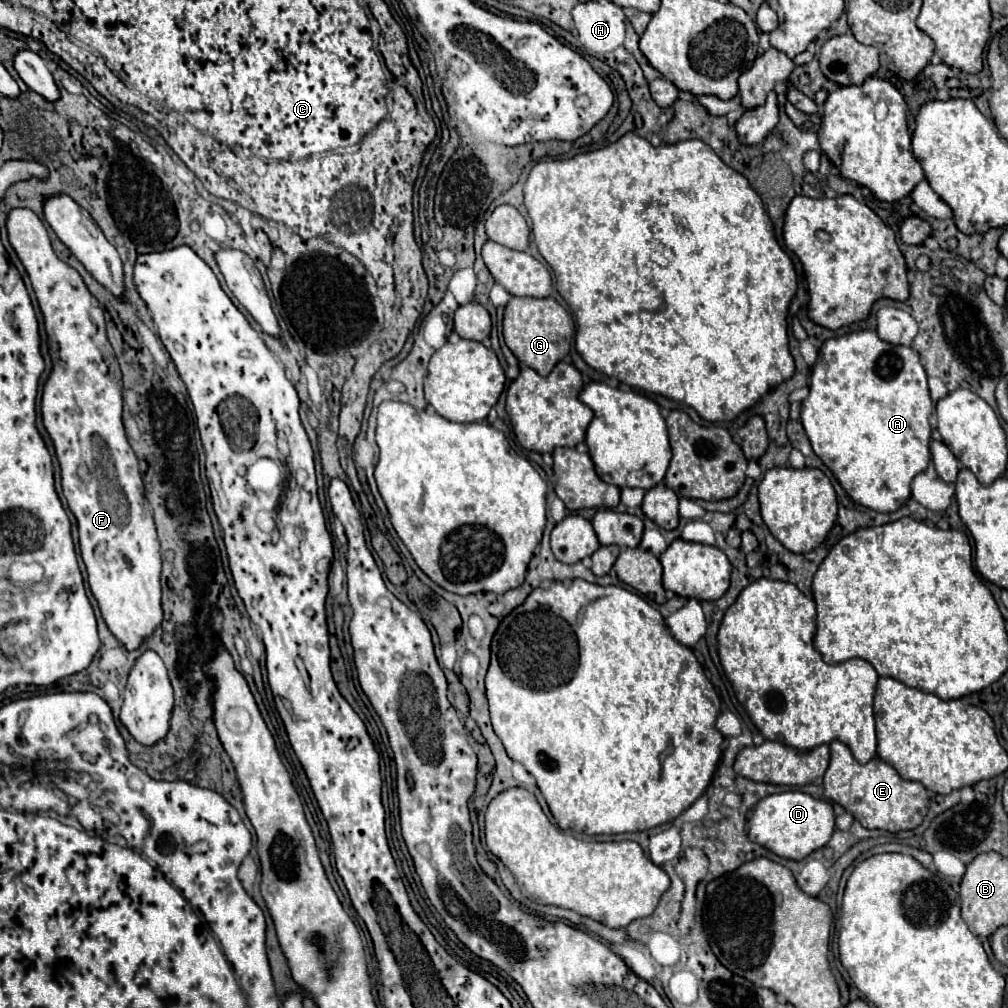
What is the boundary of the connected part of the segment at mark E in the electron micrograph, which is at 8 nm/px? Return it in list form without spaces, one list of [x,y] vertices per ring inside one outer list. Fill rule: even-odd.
[[[838,740],[830,744],[830,766],[823,776],[823,795],[826,800],[844,806],[844,810],[870,830],[914,830],[928,812],[928,792],[920,782],[900,778],[898,772],[880,758],[872,758],[866,764],[856,762],[848,746]]]

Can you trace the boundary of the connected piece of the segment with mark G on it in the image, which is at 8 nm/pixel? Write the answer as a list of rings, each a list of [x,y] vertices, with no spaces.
[[[512,296],[512,300],[508,302],[504,312],[504,342],[522,364],[536,370],[540,376],[548,376],[556,362],[560,362],[568,354],[572,338],[574,320],[570,312],[554,298]]]

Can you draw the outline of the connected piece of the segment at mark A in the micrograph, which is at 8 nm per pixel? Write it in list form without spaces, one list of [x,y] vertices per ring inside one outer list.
[[[858,330],[852,334],[840,336],[840,338],[830,338],[820,346],[818,360],[812,366],[812,374],[810,374],[810,394],[802,402],[802,424],[804,424],[806,436],[810,438],[810,444],[816,452],[816,456],[838,476],[838,482],[842,484],[842,488],[848,492],[848,496],[854,502],[858,502],[866,508],[872,508],[876,512],[894,512],[910,498],[912,478],[916,474],[924,472],[928,462],[930,462],[930,414],[932,414],[932,410],[934,410],[934,404],[932,404],[930,394],[928,394],[926,370],[922,368],[916,350],[906,348],[906,346],[892,346],[892,344],[880,340],[876,330]]]

